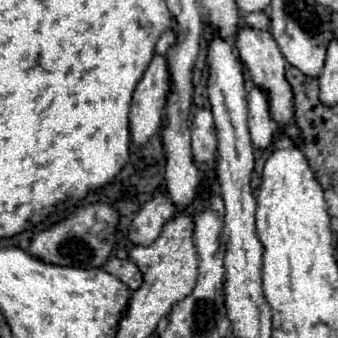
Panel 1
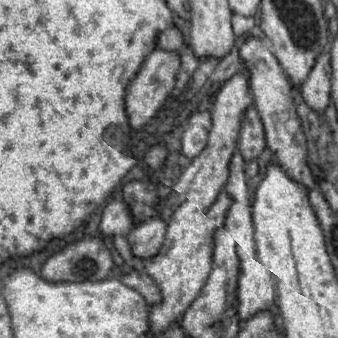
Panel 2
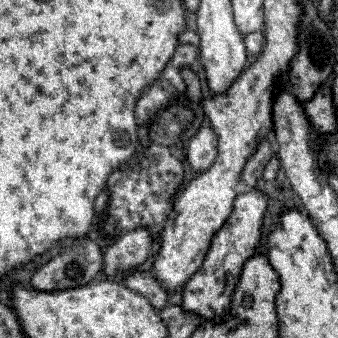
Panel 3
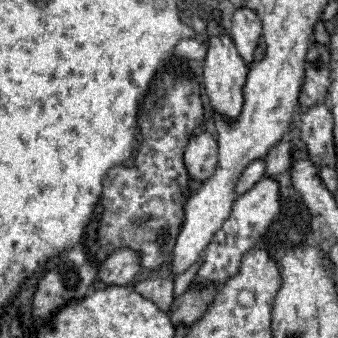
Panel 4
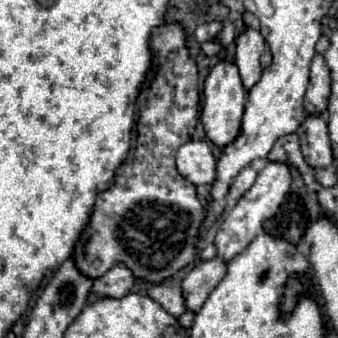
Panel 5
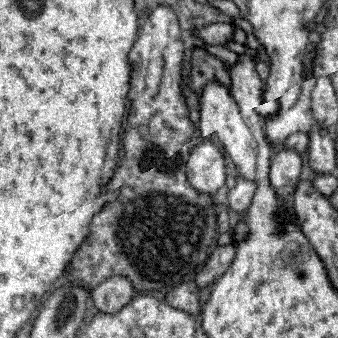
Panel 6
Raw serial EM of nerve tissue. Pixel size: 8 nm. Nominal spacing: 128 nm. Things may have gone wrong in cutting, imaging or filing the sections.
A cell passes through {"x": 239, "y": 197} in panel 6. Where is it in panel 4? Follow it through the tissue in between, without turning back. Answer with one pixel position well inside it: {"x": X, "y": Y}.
{"x": 253, "y": 173}

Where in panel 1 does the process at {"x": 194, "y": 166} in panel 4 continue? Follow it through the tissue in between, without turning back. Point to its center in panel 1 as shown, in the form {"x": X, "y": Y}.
{"x": 204, "y": 132}

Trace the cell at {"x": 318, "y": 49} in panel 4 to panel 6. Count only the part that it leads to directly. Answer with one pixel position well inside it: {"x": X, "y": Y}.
{"x": 327, "y": 111}

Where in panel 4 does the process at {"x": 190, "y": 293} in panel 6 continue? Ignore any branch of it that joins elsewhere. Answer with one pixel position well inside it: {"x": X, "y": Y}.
{"x": 161, "y": 291}

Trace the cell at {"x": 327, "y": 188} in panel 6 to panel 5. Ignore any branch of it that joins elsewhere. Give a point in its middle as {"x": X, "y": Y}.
{"x": 327, "y": 178}

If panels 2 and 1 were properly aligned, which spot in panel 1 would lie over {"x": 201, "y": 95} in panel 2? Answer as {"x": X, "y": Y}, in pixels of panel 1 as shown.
{"x": 207, "y": 102}

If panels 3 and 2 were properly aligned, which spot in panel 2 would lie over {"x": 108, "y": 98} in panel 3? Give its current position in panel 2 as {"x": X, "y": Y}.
{"x": 100, "y": 93}

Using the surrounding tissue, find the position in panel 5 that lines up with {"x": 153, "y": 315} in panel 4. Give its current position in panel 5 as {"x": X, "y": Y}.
{"x": 154, "y": 315}

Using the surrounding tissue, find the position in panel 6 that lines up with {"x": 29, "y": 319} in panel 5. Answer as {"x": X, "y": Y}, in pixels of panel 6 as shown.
{"x": 36, "y": 313}

